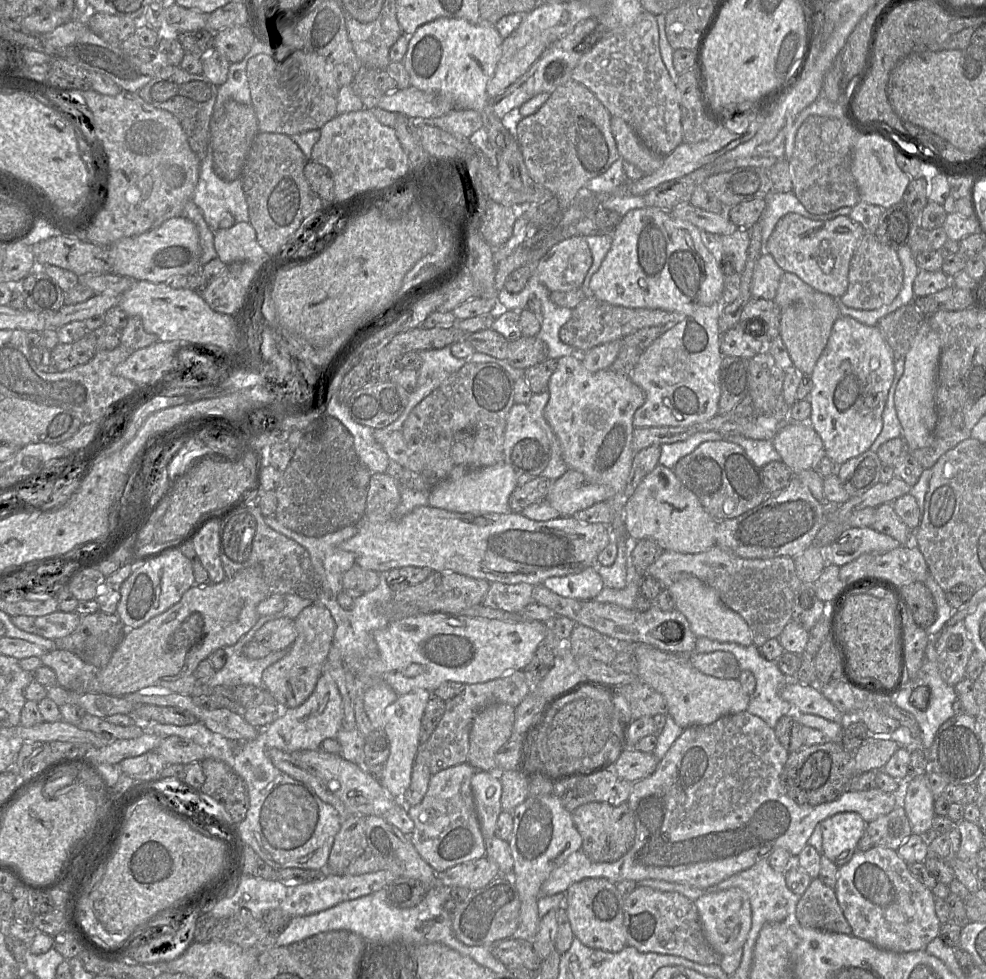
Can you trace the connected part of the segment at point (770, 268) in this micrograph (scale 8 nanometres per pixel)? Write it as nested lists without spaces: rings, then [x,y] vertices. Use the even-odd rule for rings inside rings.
[[[763,252],[757,259],[750,284],[750,293],[754,298],[774,300],[783,270],[773,257]]]

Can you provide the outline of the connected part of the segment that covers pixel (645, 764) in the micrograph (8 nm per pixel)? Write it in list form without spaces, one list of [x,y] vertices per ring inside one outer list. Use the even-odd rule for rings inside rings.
[[[628,749],[619,758],[612,770],[621,778],[630,783],[652,775],[659,761],[654,753],[645,753],[635,749]]]

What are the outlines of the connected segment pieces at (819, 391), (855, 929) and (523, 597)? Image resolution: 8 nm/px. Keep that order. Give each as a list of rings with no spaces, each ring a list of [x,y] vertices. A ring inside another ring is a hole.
[[[840,315],[811,375],[808,423],[819,434],[824,453],[840,466],[870,449],[881,433],[883,412],[895,374],[895,359],[876,326]]]
[[[874,846],[867,851],[856,851],[849,862],[839,867],[834,889],[843,914],[852,929],[852,935],[874,946],[896,953],[925,950],[938,937],[941,922],[935,913],[935,897],[931,889],[918,881],[897,851]]]
[[[491,582],[482,605],[508,613],[521,613],[533,600],[534,586],[528,583]]]

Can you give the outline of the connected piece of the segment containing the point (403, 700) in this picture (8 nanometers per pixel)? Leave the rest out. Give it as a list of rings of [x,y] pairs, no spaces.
[[[426,689],[401,694],[385,709],[383,730],[389,740],[390,754],[383,765],[380,783],[396,798],[400,798],[410,785],[413,763],[420,745],[422,717],[432,695]]]

